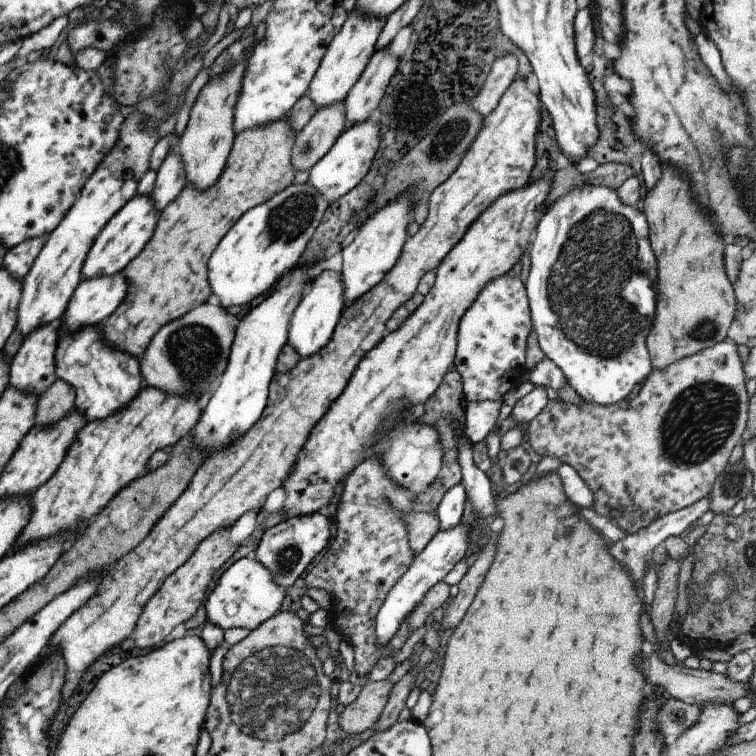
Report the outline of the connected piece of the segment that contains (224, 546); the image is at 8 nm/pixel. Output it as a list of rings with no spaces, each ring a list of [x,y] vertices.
[[[221,528],[221,530],[211,532],[210,536],[207,536],[200,544],[197,544],[193,554],[175,572],[167,576],[166,580],[163,580],[159,590],[143,606],[141,615],[133,628],[131,638],[135,647],[146,649],[163,642],[165,636],[175,626],[187,622],[191,616],[195,615],[201,600],[205,598],[207,585],[213,580],[213,574],[237,550],[237,545],[229,544],[227,538],[229,538],[229,528]]]

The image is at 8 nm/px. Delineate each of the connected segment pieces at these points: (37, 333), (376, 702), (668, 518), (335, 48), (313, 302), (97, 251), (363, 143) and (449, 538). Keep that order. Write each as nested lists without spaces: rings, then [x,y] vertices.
[[[57,323],[43,324],[31,330],[21,342],[19,350],[12,356],[7,370],[7,384],[19,392],[29,392],[40,397],[56,380],[54,354],[57,345]]]
[[[386,678],[379,682],[369,682],[361,687],[359,695],[351,704],[338,710],[337,724],[345,735],[359,734],[371,727],[381,716],[393,683]]]
[[[709,495],[685,509],[669,512],[669,514],[653,520],[647,528],[641,528],[641,530],[633,532],[633,534],[627,534],[621,540],[617,540],[617,542],[610,543],[606,540],[609,556],[629,574],[629,578],[635,584],[635,592],[637,592],[639,598],[643,599],[643,578],[647,574],[649,562],[652,562],[651,554],[653,554],[653,548],[658,544],[662,545],[663,540],[669,536],[679,536],[689,524],[697,523],[698,519],[707,511],[707,508],[709,508]]]
[[[355,12],[348,13],[340,30],[335,34],[331,43],[325,47],[325,54],[321,56],[317,70],[309,82],[306,93],[309,100],[313,102],[313,108],[318,109],[323,106],[331,106],[335,102],[344,102],[347,92],[359,79],[363,68],[374,54],[375,42],[383,24],[385,24],[383,18],[371,20],[371,18],[357,16]]]
[[[323,270],[315,277],[315,280],[307,286],[299,300],[287,326],[287,343],[293,352],[297,352],[299,358],[309,358],[317,352],[321,352],[331,339],[333,330],[343,308],[343,284],[339,272]]]
[[[134,195],[128,202],[125,202],[95,236],[95,240],[83,260],[80,280],[89,280],[89,278],[97,278],[97,276],[113,276],[123,270],[143,250],[143,246],[151,238],[157,218],[158,214],[153,208],[149,195]]]
[[[371,117],[355,126],[347,126],[346,130],[335,140],[335,144],[327,150],[321,159],[309,169],[306,183],[313,186],[327,202],[336,202],[341,196],[367,178],[371,162],[375,157],[379,143],[379,128]]]
[[[457,524],[453,528],[440,530],[437,535],[412,559],[407,571],[397,580],[397,583],[387,592],[383,604],[375,616],[375,642],[387,644],[393,634],[406,622],[409,614],[420,604],[423,596],[431,586],[435,586],[445,578],[447,572],[463,558],[467,552],[467,546],[474,534],[469,531],[467,524]]]

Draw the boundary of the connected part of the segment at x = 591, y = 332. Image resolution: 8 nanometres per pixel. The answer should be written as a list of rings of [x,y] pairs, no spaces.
[[[587,182],[559,196],[542,212],[539,222],[529,232],[526,252],[530,266],[524,284],[537,343],[543,356],[561,370],[566,384],[583,401],[601,406],[617,404],[651,371],[649,354],[645,350],[645,336],[651,324],[645,316],[631,310],[627,314],[627,308],[631,308],[627,306],[627,262],[631,272],[647,270],[655,278],[655,258],[647,240],[645,216],[623,204],[616,190]]]

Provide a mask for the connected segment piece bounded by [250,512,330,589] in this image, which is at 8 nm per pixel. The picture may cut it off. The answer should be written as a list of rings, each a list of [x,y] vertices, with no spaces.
[[[313,512],[307,516],[286,518],[279,524],[264,531],[251,557],[255,558],[267,572],[273,582],[281,588],[291,586],[306,566],[327,546],[329,539],[329,522],[327,515]]]

